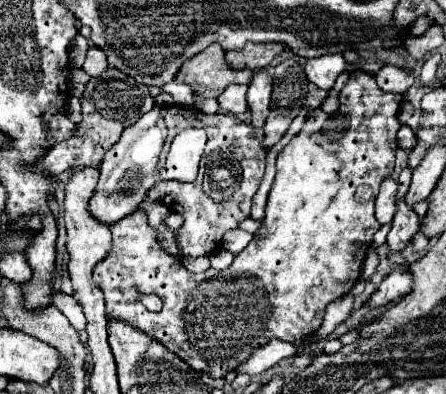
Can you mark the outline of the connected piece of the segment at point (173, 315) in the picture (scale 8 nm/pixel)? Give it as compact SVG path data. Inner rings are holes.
M353 72L349 76L349 82L345 84L345 88L341 90L341 96L339 96L339 110L337 114L325 114L323 110L311 110L307 114L307 120L303 124L303 128L299 130L297 136L291 138L291 142L281 150L281 154L277 156L277 176L275 176L275 182L273 182L273 188L269 192L269 202L267 202L267 212L265 212L265 218L263 218L263 226L259 228L259 232L255 234L255 238L247 244L247 248L243 252L239 252L233 260L233 264L227 268L227 270L213 270L209 268L207 272L203 274L191 274L183 264L177 264L177 260L173 256L169 256L165 250L161 250L159 242L157 242L157 232L147 224L147 218L141 210L137 212L131 212L129 216L121 218L117 224L111 224L111 234L113 234L113 248L109 250L109 256L105 256L105 260L101 260L97 264L97 268L93 268L93 280L99 284L99 288L103 290L105 294L105 304L107 304L107 314L109 316L117 316L121 318L123 322L143 330L145 334L149 334L151 338L159 340L165 348L169 348L171 352L175 352L181 360L185 360L193 370L197 372L207 372L211 378L223 378L227 372L235 370L239 364L243 364L257 348L265 346L269 340L273 338L281 338L285 342L291 342L291 344L299 344L307 334L315 332L321 328L321 322L323 322L323 314L325 314L325 308L329 302L345 296L353 284L359 280L361 276L361 268L363 268L363 262L365 262L365 256L367 256L367 250L371 246L371 240L373 240L373 234L379 230L379 224L375 220L375 198L377 198L377 192L379 192L379 186L381 182L391 176L393 172L393 166L395 166L395 150L397 150L397 130L401 128L399 120L397 120L397 114L399 114L399 108L401 108L401 102L403 102L403 96L401 94L389 94L389 92L383 92L375 78L367 72ZM141 294L157 294L161 300L163 300L163 310L159 314L155 312L149 312L139 296Z

